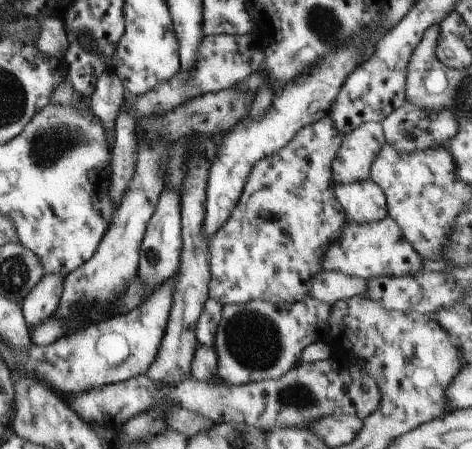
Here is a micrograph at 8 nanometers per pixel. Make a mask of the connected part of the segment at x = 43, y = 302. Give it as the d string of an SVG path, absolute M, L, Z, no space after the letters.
M43 274L21 301L21 314L28 330L52 317L61 298L63 279L57 274Z

